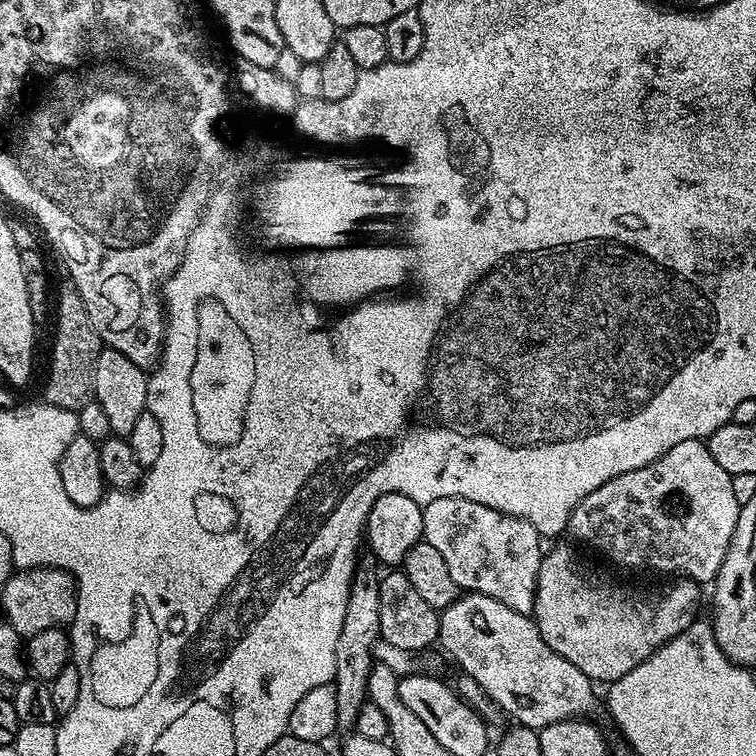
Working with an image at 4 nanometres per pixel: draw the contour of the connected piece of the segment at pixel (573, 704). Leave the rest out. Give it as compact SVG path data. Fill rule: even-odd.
M463 593L441 611L439 636L439 645L457 662L460 670L474 678L489 701L512 716L517 725L539 730L554 722L581 719L592 714L590 712L596 704L594 682L572 662L567 662L566 658L550 650L533 617L519 614L488 595Z

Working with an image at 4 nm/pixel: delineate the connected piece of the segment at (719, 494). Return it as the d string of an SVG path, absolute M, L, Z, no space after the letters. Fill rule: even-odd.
M704 440L678 442L674 450L666 450L654 462L626 474L602 482L598 490L590 490L582 502L570 514L567 535L573 541L581 540L597 548L624 568L649 568L652 572L677 572L680 578L697 582L715 581L718 570L730 550L730 538L734 538L734 526L738 526L741 504L734 498L732 475L710 454Z

